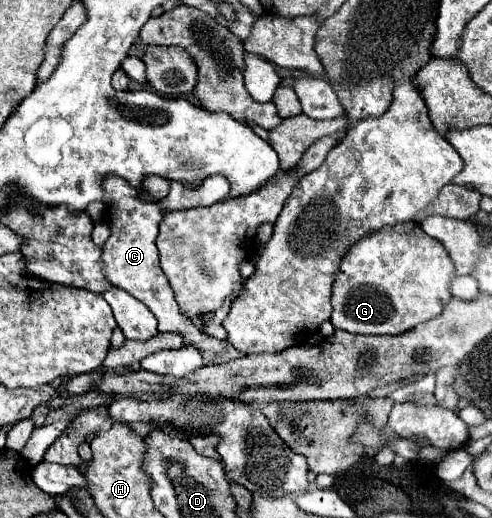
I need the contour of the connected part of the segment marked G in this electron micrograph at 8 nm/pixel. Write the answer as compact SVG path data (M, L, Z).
M397 223L363 237L343 257L333 283L333 315L335 329L343 329L355 335L401 335L415 325L437 317L451 299L451 281L457 277L455 265L447 255L447 249L431 239L419 223Z

